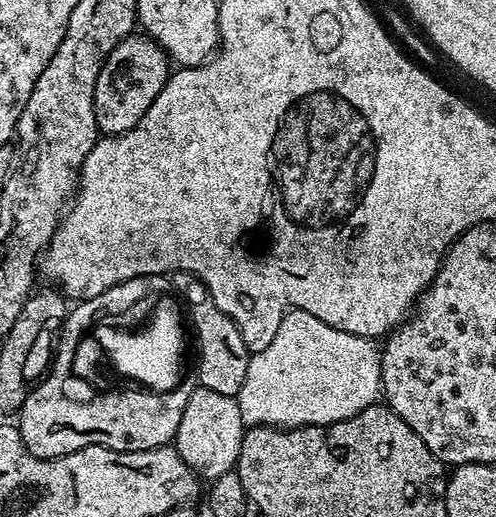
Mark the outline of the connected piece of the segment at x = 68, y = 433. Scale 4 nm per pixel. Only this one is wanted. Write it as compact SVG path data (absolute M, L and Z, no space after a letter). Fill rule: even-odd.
M163 273L146 275L126 279L106 291L102 295L91 297L88 301L80 301L69 312L59 334L60 346L56 349L56 358L52 361L52 370L48 378L40 386L33 388L24 400L24 406L18 414L18 428L26 447L39 457L64 457L79 449L91 445L101 445L114 451L129 453L130 451L150 451L169 444L178 431L178 423L182 423L182 411L186 411L186 399L198 387L198 379L186 379L190 383L180 383L172 387L182 389L162 389L162 393L152 393L150 397L144 395L114 395L104 397L94 403L94 425L92 425L92 397L86 389L70 387L72 379L66 377L68 369L76 369L76 359L80 355L80 347L90 347L84 343L84 337L94 335L90 329L84 329L90 321L90 315L100 311L102 307L112 307L114 303L126 307L142 293L156 293L150 303L166 301L173 296L171 280ZM78 425L82 427L84 435L78 435ZM80 441L80 443L78 443ZM88 441L89 443L86 443Z

